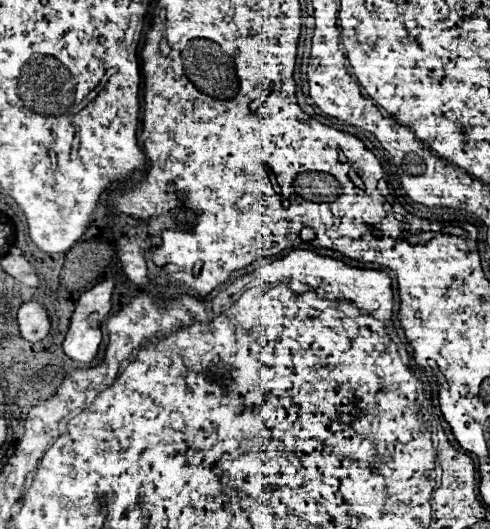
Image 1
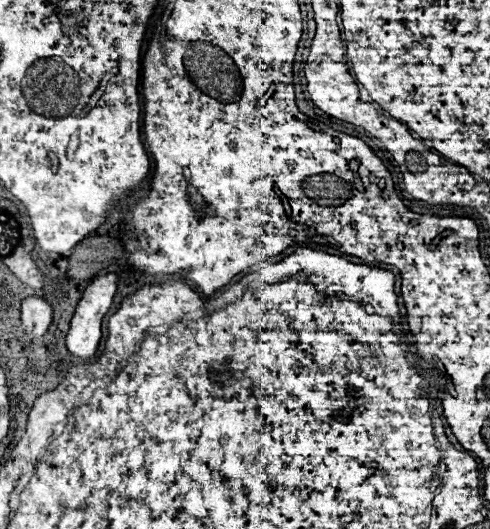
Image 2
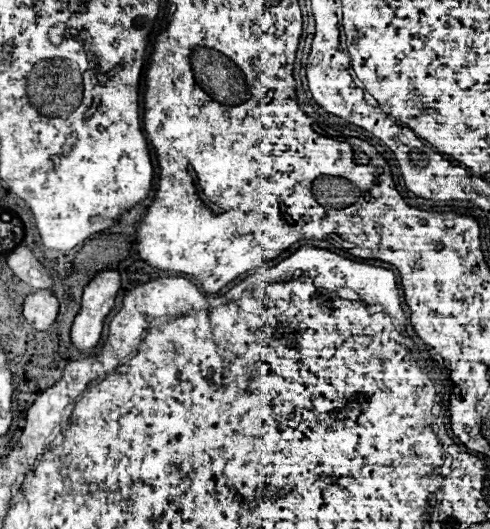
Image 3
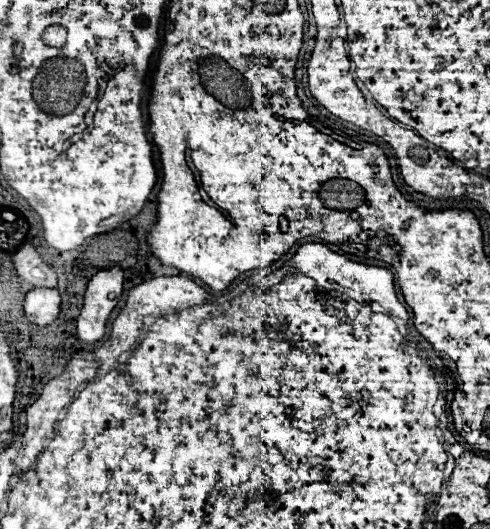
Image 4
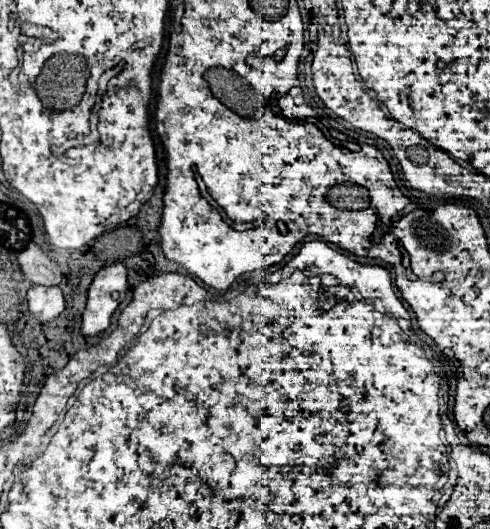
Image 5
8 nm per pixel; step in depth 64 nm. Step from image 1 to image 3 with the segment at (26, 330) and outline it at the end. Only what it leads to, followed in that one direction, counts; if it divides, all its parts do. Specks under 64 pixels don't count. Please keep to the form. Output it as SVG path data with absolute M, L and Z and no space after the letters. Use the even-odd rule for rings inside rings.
M38 290L30 296L26 296L22 312L24 312L26 322L34 330L42 332L50 324L54 324L56 316L58 316L58 300L50 290Z

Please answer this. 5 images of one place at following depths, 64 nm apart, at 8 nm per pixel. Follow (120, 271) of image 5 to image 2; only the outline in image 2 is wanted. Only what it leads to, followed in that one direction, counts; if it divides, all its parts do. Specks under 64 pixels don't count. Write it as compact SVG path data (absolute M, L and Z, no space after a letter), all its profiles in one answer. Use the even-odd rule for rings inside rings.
M100 276L96 278L80 298L74 318L70 322L70 332L66 336L66 348L72 356L80 360L90 360L102 338L102 318L112 306L112 298L116 292L116 276Z

